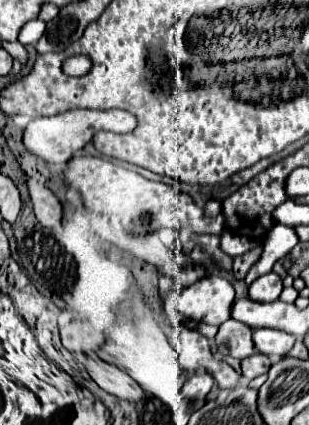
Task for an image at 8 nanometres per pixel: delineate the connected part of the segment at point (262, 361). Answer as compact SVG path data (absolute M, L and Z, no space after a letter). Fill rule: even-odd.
M253 353L253 355L245 357L245 359L241 359L241 369L243 369L243 375L247 379L255 379L257 375L267 373L269 367L271 367L271 361L263 353Z

